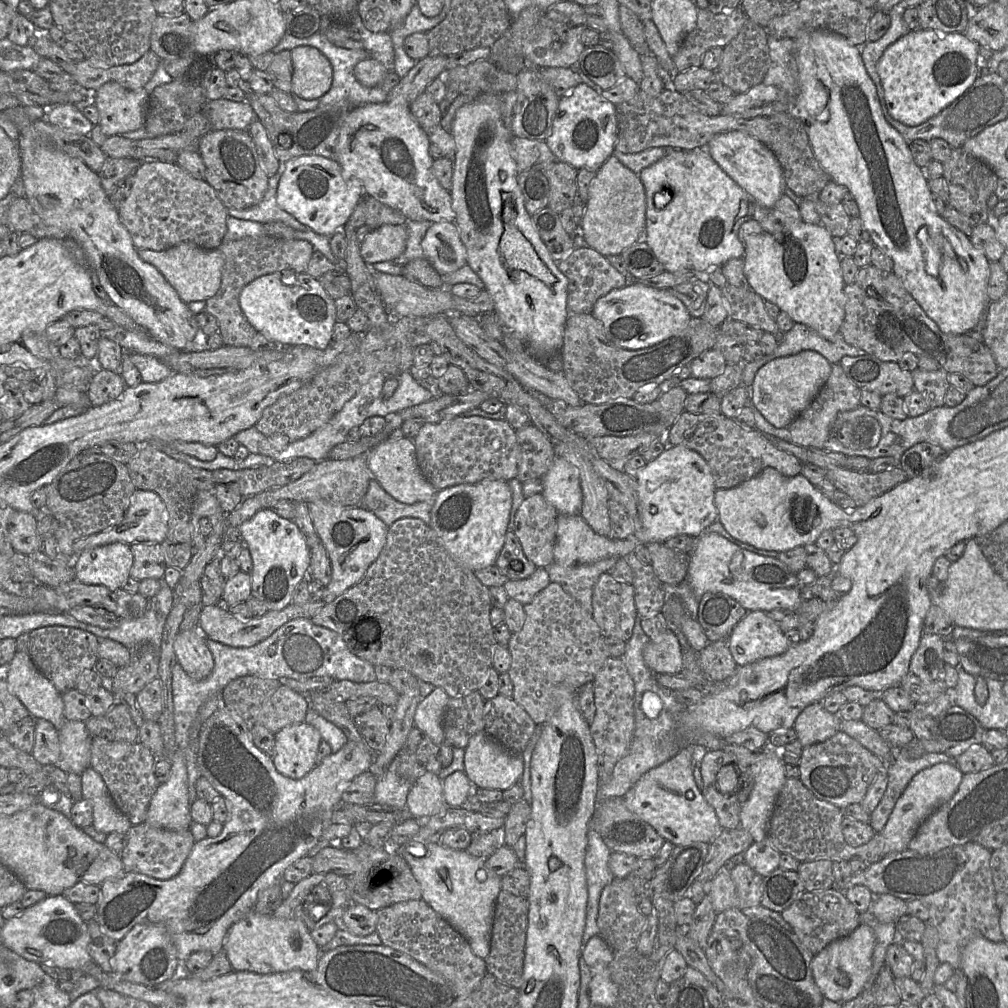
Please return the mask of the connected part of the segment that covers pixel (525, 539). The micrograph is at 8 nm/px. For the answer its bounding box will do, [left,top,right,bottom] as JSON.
[513,494,558,568]

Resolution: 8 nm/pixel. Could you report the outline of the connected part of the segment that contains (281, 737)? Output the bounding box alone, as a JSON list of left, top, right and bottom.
[271,722,322,779]

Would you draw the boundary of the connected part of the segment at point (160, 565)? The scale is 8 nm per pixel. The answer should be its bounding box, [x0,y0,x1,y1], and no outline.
[129,543,167,581]

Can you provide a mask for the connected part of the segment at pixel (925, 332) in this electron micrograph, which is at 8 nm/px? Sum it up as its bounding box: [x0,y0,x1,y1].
[839,265,1001,386]

